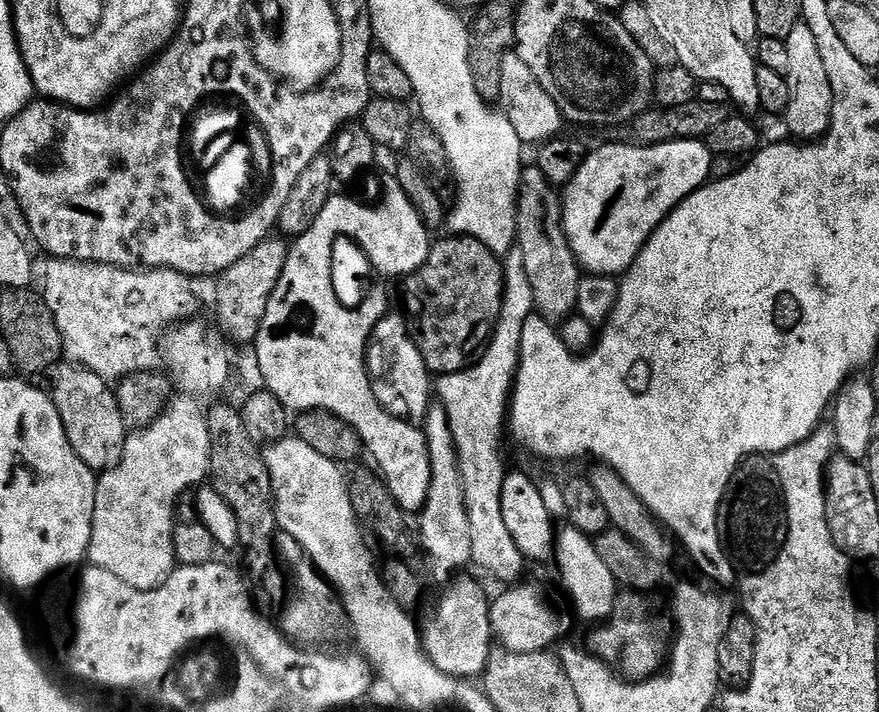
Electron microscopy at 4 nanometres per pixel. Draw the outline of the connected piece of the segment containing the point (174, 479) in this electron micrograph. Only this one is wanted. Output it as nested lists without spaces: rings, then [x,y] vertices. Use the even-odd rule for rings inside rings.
[[[192,318],[187,322],[181,322],[171,329],[163,337],[162,340],[162,360],[168,364],[172,364],[172,372],[170,371],[170,380],[174,385],[175,395],[169,399],[164,405],[163,412],[144,428],[135,429],[129,435],[126,442],[126,450],[122,454],[122,462],[118,462],[118,466],[114,466],[108,472],[103,473],[96,481],[96,497],[94,498],[94,522],[92,523],[92,533],[90,534],[90,546],[88,547],[87,559],[90,561],[91,567],[99,568],[105,577],[111,578],[117,585],[125,584],[128,590],[132,592],[149,592],[158,587],[159,584],[164,584],[166,578],[171,576],[178,567],[176,559],[176,547],[172,541],[172,530],[174,527],[174,514],[176,502],[182,493],[193,486],[200,486],[209,479],[210,469],[212,466],[212,435],[208,429],[208,410],[210,405],[217,399],[216,396],[228,384],[228,379],[232,376],[232,352],[229,341],[225,339],[219,331],[213,330],[208,332],[208,328],[204,324],[199,324],[199,319]]]

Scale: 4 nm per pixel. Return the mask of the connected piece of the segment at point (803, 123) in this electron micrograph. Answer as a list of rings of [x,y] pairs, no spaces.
[[[800,22],[794,26],[788,40],[784,41],[786,55],[790,58],[790,70],[788,71],[788,85],[790,86],[790,106],[784,111],[783,123],[788,123],[788,128],[793,132],[795,139],[800,142],[815,142],[827,133],[832,121],[832,87],[830,78],[826,74],[826,66],[822,63],[822,53],[818,51],[818,41],[814,38],[813,31],[807,24]]]

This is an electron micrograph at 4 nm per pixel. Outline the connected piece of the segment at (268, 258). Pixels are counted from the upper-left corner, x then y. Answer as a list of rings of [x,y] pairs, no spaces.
[[[269,238],[258,242],[250,254],[238,258],[238,262],[221,272],[215,281],[216,316],[220,319],[218,328],[233,345],[251,345],[255,341],[262,318],[266,318],[270,294],[274,294],[274,286],[278,278],[282,278],[289,247],[289,241],[284,238]]]

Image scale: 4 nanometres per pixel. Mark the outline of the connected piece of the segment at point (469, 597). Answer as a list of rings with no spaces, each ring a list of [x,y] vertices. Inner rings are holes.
[[[456,578],[447,585],[440,596],[432,617],[422,624],[424,652],[446,674],[457,678],[480,678],[494,647],[492,624],[488,618],[490,596],[476,580]]]

